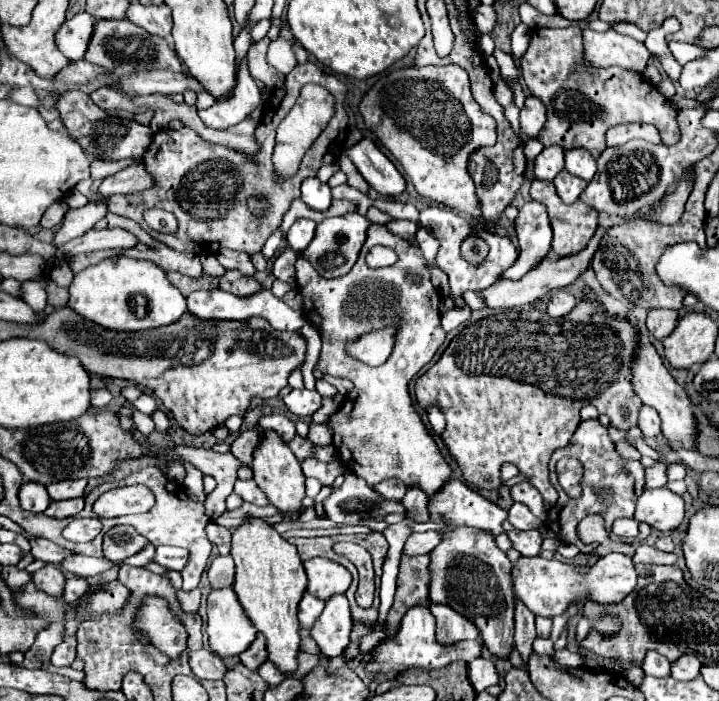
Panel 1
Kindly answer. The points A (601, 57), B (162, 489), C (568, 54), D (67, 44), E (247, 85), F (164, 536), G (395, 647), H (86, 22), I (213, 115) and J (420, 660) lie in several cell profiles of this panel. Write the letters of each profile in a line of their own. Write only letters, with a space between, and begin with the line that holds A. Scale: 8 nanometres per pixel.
A
B F
C
D H
E I
G J

